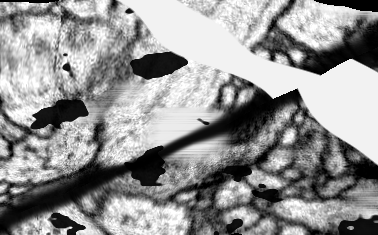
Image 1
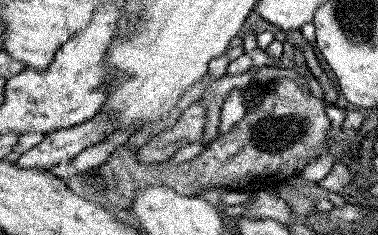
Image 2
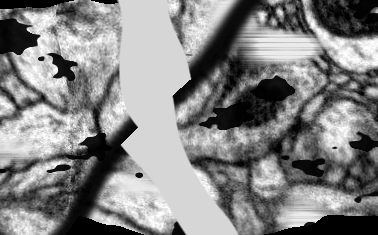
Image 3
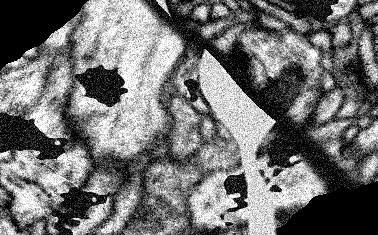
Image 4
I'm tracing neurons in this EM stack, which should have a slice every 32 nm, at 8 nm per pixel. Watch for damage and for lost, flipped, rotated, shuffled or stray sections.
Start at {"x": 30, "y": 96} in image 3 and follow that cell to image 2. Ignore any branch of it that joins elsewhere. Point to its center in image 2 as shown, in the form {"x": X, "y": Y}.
{"x": 7, "y": 68}

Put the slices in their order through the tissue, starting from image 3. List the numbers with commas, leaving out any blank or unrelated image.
3, 1, 4, 2

